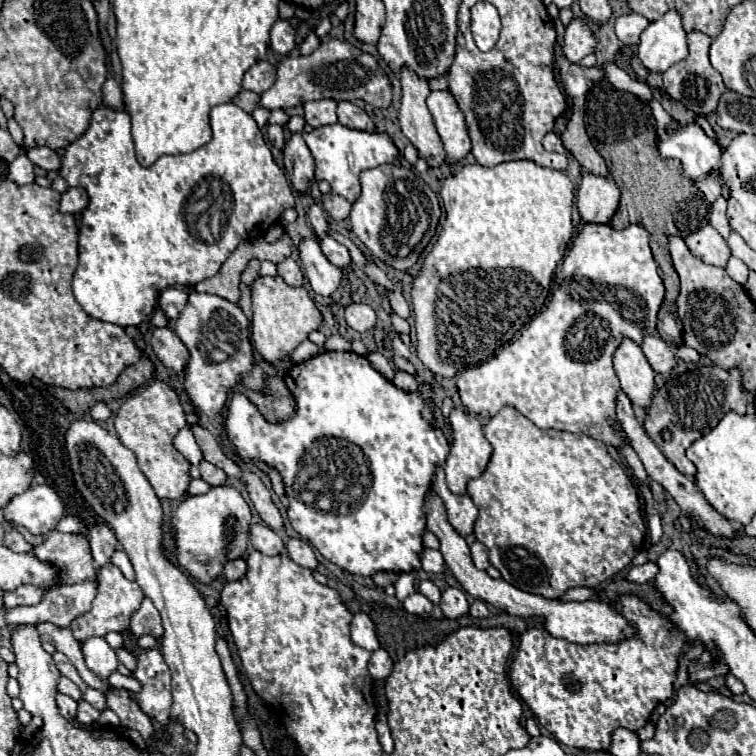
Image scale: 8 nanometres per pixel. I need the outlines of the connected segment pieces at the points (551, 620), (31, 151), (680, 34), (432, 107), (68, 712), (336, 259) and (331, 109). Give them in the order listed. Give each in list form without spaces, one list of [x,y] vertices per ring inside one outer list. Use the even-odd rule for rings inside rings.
[[[428,492],[426,496],[426,528],[430,532],[434,532],[440,540],[440,552],[444,556],[444,562],[450,566],[450,572],[456,576],[456,580],[462,584],[462,588],[478,598],[484,600],[508,614],[520,616],[520,618],[540,618],[542,620],[542,628],[554,636],[554,638],[564,638],[568,642],[576,642],[576,644],[592,644],[592,642],[618,642],[630,634],[634,634],[634,628],[630,628],[624,620],[624,616],[620,616],[608,602],[602,600],[586,600],[586,602],[562,602],[562,600],[550,600],[538,594],[528,594],[522,592],[518,588],[514,588],[512,584],[508,584],[506,580],[494,580],[490,578],[484,570],[474,568],[472,556],[470,556],[470,548],[466,544],[466,540],[462,536],[458,536],[458,532],[450,526],[450,522],[446,520],[446,508],[440,500],[440,496],[436,492]]]
[[[28,148],[26,150],[26,156],[40,168],[44,170],[58,170],[60,168],[60,156],[50,150],[50,148]]]
[[[666,12],[640,34],[638,58],[652,72],[666,72],[686,56],[686,32],[682,30],[678,12]]]
[[[448,90],[430,92],[428,110],[432,114],[436,132],[444,146],[446,164],[448,166],[458,164],[470,152],[470,138],[466,134],[466,124],[462,120],[462,112],[456,100],[450,96]]]
[[[58,694],[58,698],[56,698],[56,704],[58,704],[58,710],[60,710],[60,714],[62,714],[66,720],[74,720],[74,718],[76,718],[76,700],[72,700],[70,696]]]
[[[324,236],[320,240],[320,246],[322,246],[322,252],[324,256],[338,268],[346,268],[350,264],[350,254],[348,254],[348,248],[340,242],[336,242],[332,236]]]
[[[322,98],[322,100],[314,100],[314,102],[306,102],[304,104],[304,118],[306,118],[306,122],[312,128],[336,124],[338,122],[336,108],[338,108],[338,102],[332,100],[332,98]]]

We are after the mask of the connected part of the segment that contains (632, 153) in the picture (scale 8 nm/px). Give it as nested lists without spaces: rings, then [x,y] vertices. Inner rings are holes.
[[[602,80],[592,86],[586,96],[586,130],[594,148],[602,154],[607,167],[612,172],[618,186],[620,208],[610,220],[614,230],[624,230],[632,224],[644,226],[650,232],[650,248],[662,270],[662,280],[666,284],[664,304],[658,312],[658,334],[668,342],[678,346],[682,342],[682,324],[676,316],[676,294],[678,294],[678,274],[672,266],[668,254],[668,236],[688,236],[708,223],[707,204],[702,192],[694,186],[692,180],[683,176],[682,164],[678,159],[664,159],[656,148],[656,120],[648,104],[640,102],[634,94],[616,90],[610,82]],[[660,162],[660,164],[658,164]],[[654,170],[654,172],[652,172]],[[648,188],[648,200],[642,202],[640,192]]]

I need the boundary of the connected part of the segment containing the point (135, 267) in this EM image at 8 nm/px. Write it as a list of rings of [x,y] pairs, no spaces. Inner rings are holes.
[[[228,102],[228,104],[218,104],[212,108],[210,112],[210,126],[212,126],[212,140],[208,144],[204,144],[202,148],[194,150],[194,152],[188,152],[188,154],[176,154],[176,156],[162,156],[156,160],[156,164],[152,164],[150,168],[142,168],[138,162],[136,162],[136,152],[134,152],[134,142],[132,142],[132,134],[130,134],[130,116],[122,110],[122,112],[114,112],[106,106],[100,106],[94,114],[92,114],[92,122],[90,122],[90,128],[74,142],[66,148],[66,154],[62,158],[62,168],[60,168],[60,174],[64,176],[64,180],[70,184],[70,186],[84,186],[86,192],[88,192],[88,206],[84,208],[82,216],[80,216],[80,236],[78,236],[78,250],[80,250],[80,258],[78,258],[78,268],[74,272],[74,278],[72,278],[72,290],[74,290],[74,296],[78,300],[78,304],[82,306],[82,310],[94,318],[94,320],[100,320],[100,322],[110,322],[110,324],[116,324],[116,326],[122,326],[122,328],[128,328],[128,326],[140,326],[156,308],[156,302],[158,302],[158,296],[162,290],[170,288],[170,286],[196,286],[198,282],[206,280],[206,278],[212,278],[220,266],[226,262],[226,258],[236,250],[236,246],[242,242],[242,240],[250,240],[254,236],[260,234],[262,230],[262,236],[266,234],[266,230],[276,224],[282,216],[282,212],[286,208],[292,208],[294,206],[294,194],[292,194],[292,188],[282,172],[282,168],[274,162],[272,158],[272,152],[270,148],[266,146],[264,142],[264,136],[258,128],[258,124],[254,122],[254,118],[244,112],[242,108],[238,108],[236,104]]]

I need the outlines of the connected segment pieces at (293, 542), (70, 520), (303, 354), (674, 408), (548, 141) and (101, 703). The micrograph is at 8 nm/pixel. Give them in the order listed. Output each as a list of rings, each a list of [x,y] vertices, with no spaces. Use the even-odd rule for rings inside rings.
[[[290,538],[288,544],[286,544],[286,548],[288,548],[290,558],[292,558],[298,566],[304,566],[304,568],[316,570],[318,560],[316,560],[314,550],[312,550],[312,546],[310,546],[308,542],[304,542],[304,540],[300,540],[300,538]]]
[[[66,516],[56,524],[56,530],[58,532],[78,532],[78,530],[84,530],[84,524],[74,516]]]
[[[305,340],[292,352],[292,360],[294,360],[294,362],[300,362],[300,360],[317,356],[321,351],[322,350],[316,344],[310,340]]]
[[[702,366],[684,374],[670,376],[664,386],[660,386],[652,404],[646,408],[644,430],[648,438],[662,450],[666,460],[670,460],[682,474],[694,476],[696,466],[686,458],[684,450],[704,434],[708,434],[728,412],[748,414],[750,392],[742,384],[742,372],[738,368],[722,370],[718,366]]]
[[[548,132],[546,136],[544,136],[544,148],[548,150],[548,152],[564,152],[564,146],[562,146],[562,142],[560,142],[560,138],[554,134],[554,132]]]
[[[88,688],[88,690],[84,692],[84,700],[90,702],[96,710],[106,710],[106,708],[108,708],[108,706],[106,706],[106,696],[104,696],[104,692],[100,692],[100,690]]]

